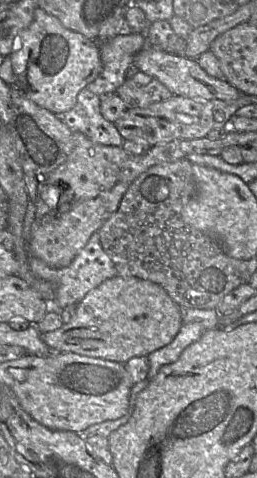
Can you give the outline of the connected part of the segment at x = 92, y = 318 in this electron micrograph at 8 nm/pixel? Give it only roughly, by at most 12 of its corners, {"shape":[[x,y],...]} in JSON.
{"shape":[[115,276],[42,333],[53,353],[126,363],[173,341],[180,306]]}

